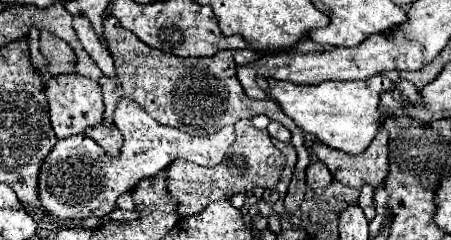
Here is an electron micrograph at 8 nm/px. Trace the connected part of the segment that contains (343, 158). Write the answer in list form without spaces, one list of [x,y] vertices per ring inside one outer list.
[[[380,128],[372,144],[360,156],[348,156],[346,152],[328,148],[320,142],[312,144],[312,152],[330,168],[330,172],[342,170],[342,174],[334,174],[334,178],[340,180],[342,184],[360,190],[360,186],[368,182],[370,186],[378,188],[388,174],[388,166],[386,166],[388,134],[382,132],[384,130]]]

